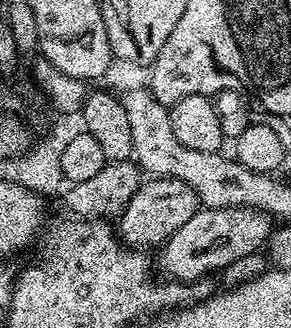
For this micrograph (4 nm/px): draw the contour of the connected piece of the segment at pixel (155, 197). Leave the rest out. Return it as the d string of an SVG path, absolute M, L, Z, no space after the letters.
M145 178L118 216L118 238L121 243L133 249L159 248L168 242L174 232L182 229L182 225L186 225L186 221L190 221L190 217L194 217L194 213L201 210L201 207L200 194L190 185L186 185L186 181Z

